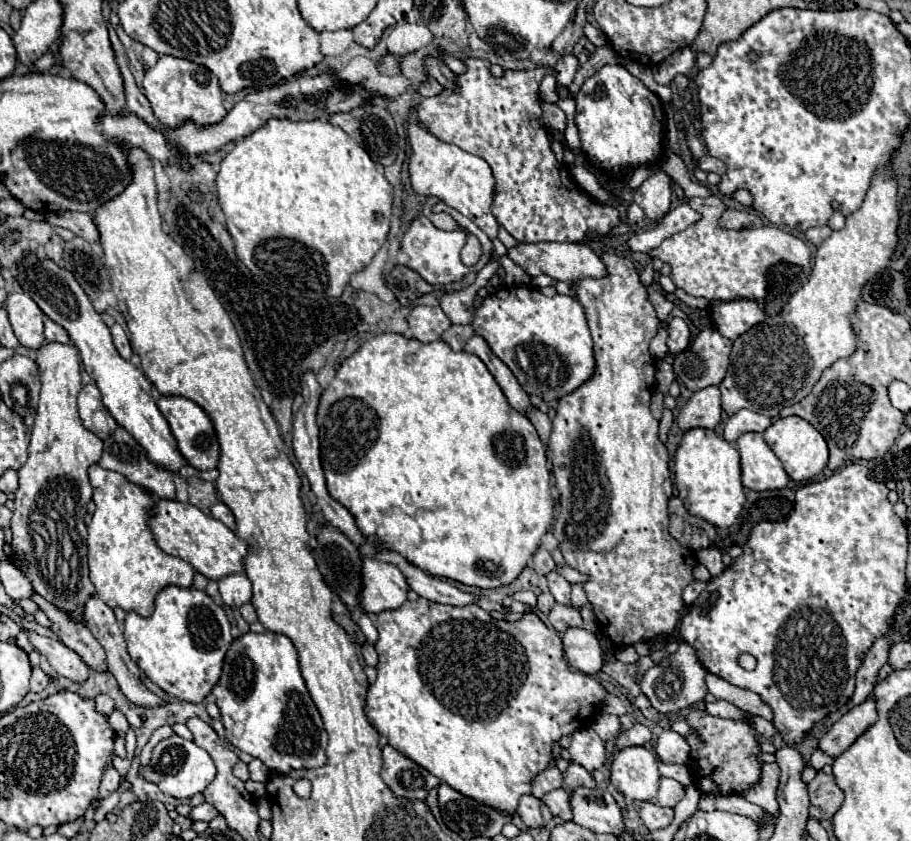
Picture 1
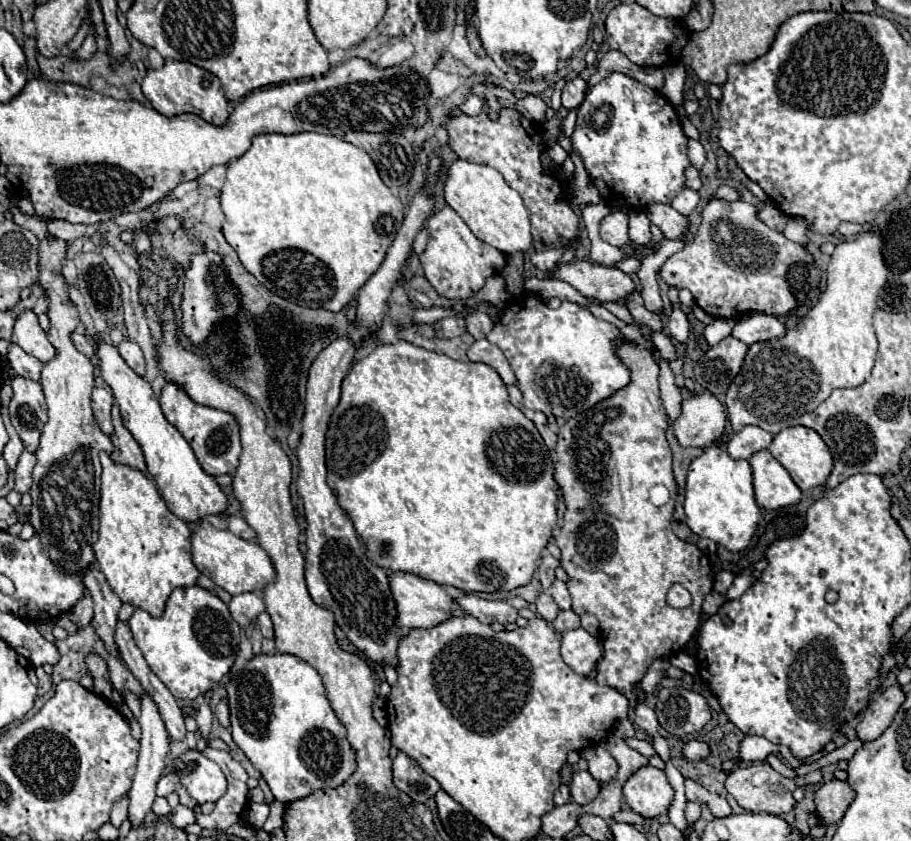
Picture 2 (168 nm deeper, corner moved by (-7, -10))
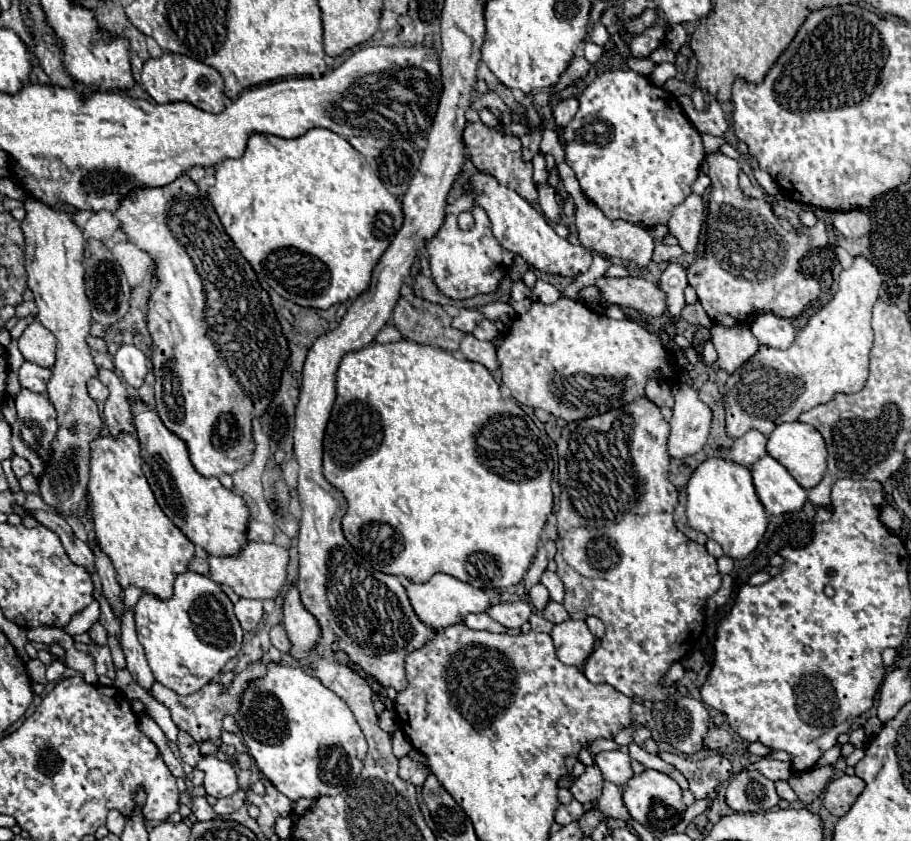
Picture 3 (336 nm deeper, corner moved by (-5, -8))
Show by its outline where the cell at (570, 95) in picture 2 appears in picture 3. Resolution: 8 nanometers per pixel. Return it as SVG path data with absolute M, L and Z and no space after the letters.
M566 99L566 101L560 101L556 107L554 107L554 123L562 129L566 127L566 123L574 117L574 113L578 111L578 99Z

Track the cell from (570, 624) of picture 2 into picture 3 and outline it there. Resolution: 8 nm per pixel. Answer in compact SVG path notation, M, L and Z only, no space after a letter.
M548 601L548 605L544 607L542 611L542 617L548 619L550 623L562 623L568 619L568 611L564 609L562 603L556 603L556 601Z

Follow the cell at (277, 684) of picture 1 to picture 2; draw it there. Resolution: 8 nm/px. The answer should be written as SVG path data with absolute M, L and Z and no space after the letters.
M290 653L256 655L244 665L244 671L236 671L230 677L226 685L226 701L230 707L230 733L234 743L260 771L264 781L270 785L276 801L290 803L310 795L316 789L338 787L356 769L354 751L346 739L346 729L330 709L328 699L324 697L324 685L320 675L300 657Z

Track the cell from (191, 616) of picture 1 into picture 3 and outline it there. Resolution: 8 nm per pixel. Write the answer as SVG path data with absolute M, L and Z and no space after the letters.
M184 571L176 577L174 595L166 601L158 599L156 595L144 593L134 605L134 617L136 617L136 633L146 651L146 659L154 673L154 679L166 685L168 689L176 691L178 695L190 695L202 689L224 669L224 665L234 655L238 655L242 647L242 627L234 615L232 601L226 597L220 585L214 583L208 575L200 575L194 571Z

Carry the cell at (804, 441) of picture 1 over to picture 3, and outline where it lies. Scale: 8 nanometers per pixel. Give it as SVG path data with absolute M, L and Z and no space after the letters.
M800 421L784 423L772 431L772 435L768 437L768 455L774 457L778 463L782 463L788 469L788 473L804 489L816 487L826 473L826 455L828 455L826 443L824 443L824 439L816 427L800 423Z

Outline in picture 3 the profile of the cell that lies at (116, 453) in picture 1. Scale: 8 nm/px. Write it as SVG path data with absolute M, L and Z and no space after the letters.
M98 369L96 377L110 389L110 395L104 403L104 413L102 413L110 435L116 437L120 431L126 431L126 433L134 435L136 429L130 423L132 411L130 411L130 397L128 397L126 385L110 369Z

